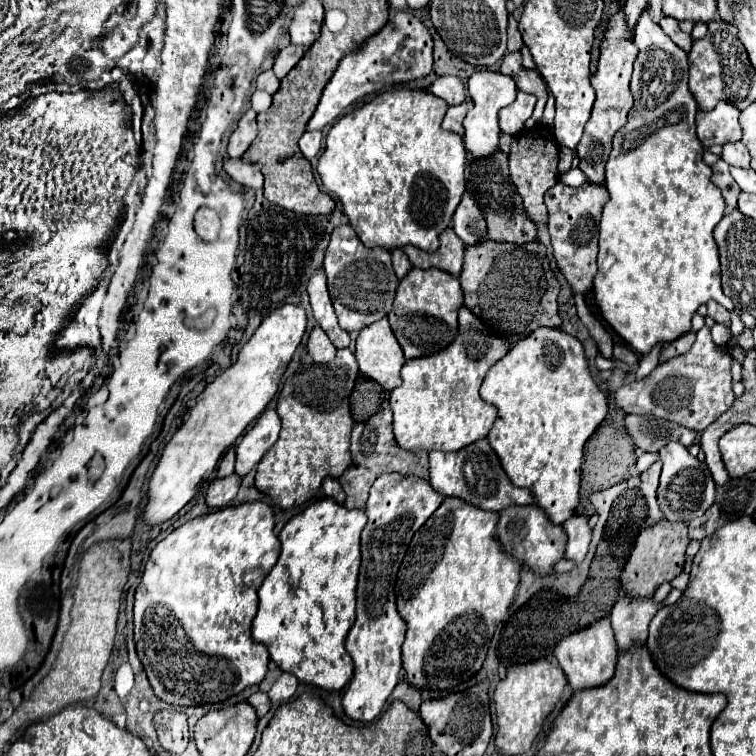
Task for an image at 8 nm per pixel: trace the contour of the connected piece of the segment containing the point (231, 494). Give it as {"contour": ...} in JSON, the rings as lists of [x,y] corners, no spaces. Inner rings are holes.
{"contour":[[[235,473],[229,477],[217,477],[209,485],[205,501],[209,507],[215,507],[215,509],[225,507],[235,499],[235,495],[239,493],[239,487],[241,487],[241,477]]]}

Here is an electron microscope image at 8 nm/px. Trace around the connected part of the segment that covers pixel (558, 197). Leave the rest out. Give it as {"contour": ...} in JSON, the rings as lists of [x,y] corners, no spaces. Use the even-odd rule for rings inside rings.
{"contour":[[[557,183],[547,191],[545,205],[549,209],[549,235],[555,251],[555,261],[573,293],[583,295],[583,291],[593,289],[593,279],[597,275],[597,237],[599,237],[599,219],[609,195],[605,185],[583,183],[581,187],[567,187]]]}

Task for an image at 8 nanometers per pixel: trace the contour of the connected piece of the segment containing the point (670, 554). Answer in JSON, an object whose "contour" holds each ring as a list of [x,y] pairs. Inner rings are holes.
{"contour":[[[661,519],[649,527],[645,527],[635,541],[629,561],[623,567],[623,573],[621,573],[623,589],[635,597],[651,597],[653,591],[661,583],[671,581],[673,577],[677,577],[683,571],[687,543],[689,543],[689,535],[687,535],[685,523],[671,523],[667,519]]]}

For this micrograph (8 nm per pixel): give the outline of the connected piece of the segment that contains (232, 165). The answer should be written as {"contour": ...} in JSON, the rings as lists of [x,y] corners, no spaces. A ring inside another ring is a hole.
{"contour":[[[227,159],[223,163],[223,169],[239,185],[249,189],[263,189],[263,175],[259,165],[249,165],[249,163],[243,163],[241,159]]]}

